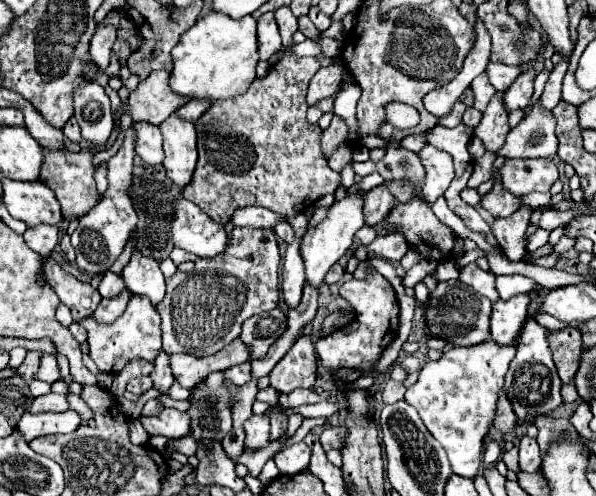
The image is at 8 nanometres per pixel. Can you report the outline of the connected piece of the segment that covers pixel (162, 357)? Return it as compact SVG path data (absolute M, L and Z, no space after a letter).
M160 350L152 364L154 364L154 370L152 370L150 376L154 380L154 388L158 388L166 394L168 388L172 386L172 382L174 382L174 376L172 376L172 370L170 370L170 356L164 350Z

